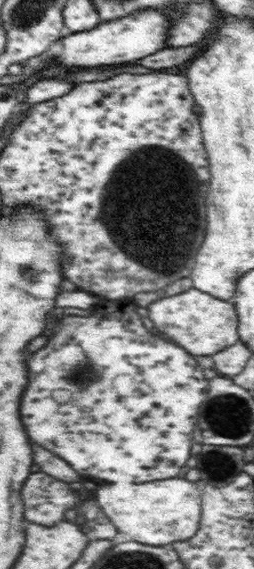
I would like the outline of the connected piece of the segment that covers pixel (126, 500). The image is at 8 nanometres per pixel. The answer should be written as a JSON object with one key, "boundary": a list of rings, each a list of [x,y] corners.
{"boundary":[[[187,479],[157,480],[143,485],[105,485],[99,484],[97,501],[99,509],[115,525],[115,528],[139,544],[170,546],[195,537],[199,531],[202,508],[201,490],[193,481]]]}

